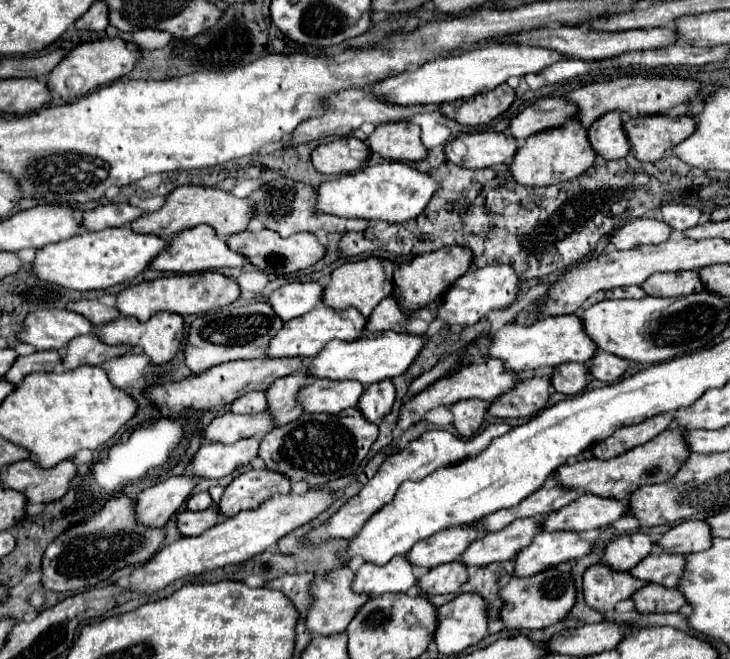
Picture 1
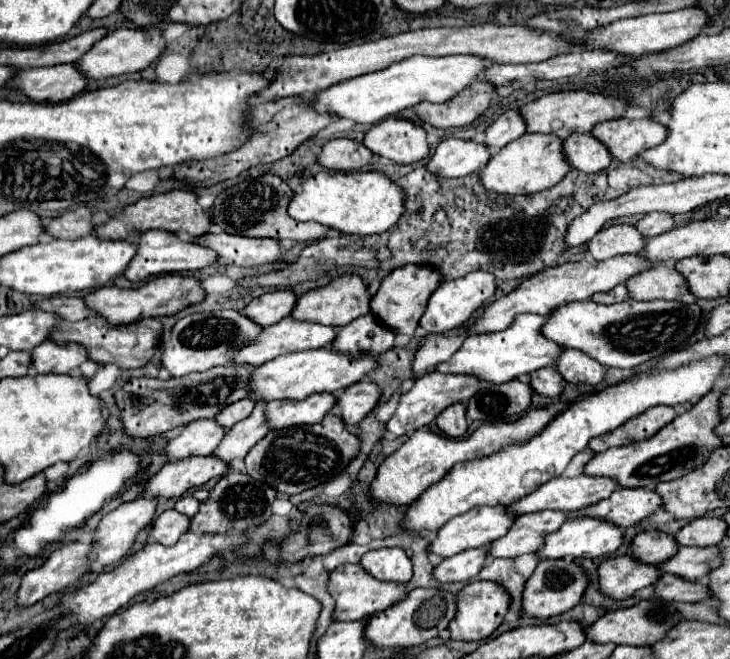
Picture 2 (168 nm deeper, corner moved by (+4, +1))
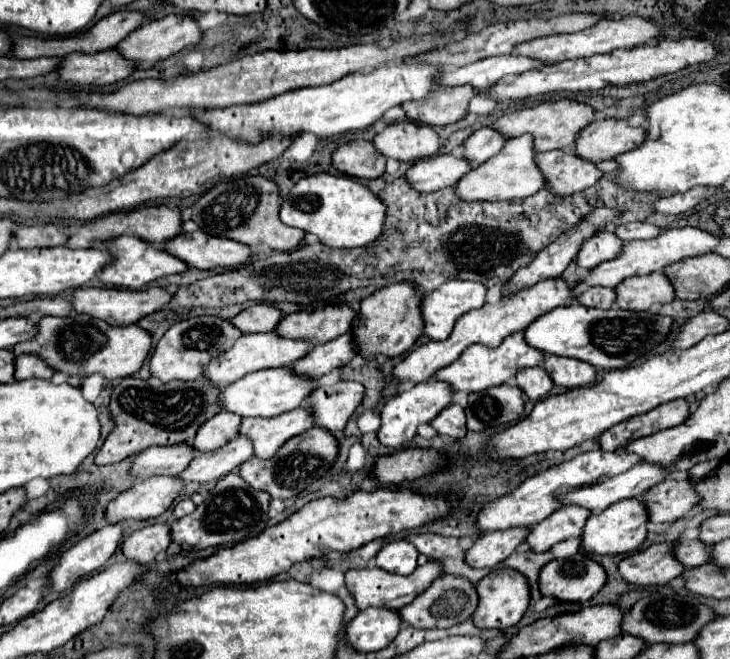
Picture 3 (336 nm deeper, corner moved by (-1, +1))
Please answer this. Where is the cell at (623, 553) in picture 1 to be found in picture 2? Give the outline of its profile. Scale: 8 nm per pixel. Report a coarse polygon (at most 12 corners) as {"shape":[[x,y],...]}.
{"shape":[[642,531],[632,543],[634,557],[660,565],[678,553],[662,531]]}

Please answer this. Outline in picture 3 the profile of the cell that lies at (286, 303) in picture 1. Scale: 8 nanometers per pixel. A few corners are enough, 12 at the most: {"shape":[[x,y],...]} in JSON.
{"shape":[[253,303],[233,325],[243,333],[273,331],[283,311],[269,303]]}

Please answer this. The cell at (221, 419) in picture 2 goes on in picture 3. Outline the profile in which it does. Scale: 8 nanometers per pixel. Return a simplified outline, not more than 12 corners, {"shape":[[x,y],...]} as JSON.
{"shape":[[229,411],[205,421],[193,439],[197,451],[229,443],[241,419]]}

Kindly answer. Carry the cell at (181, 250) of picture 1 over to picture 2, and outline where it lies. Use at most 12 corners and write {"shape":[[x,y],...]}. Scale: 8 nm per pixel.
{"shape":[[168,231],[140,235],[122,273],[132,283],[216,263],[212,251]]}

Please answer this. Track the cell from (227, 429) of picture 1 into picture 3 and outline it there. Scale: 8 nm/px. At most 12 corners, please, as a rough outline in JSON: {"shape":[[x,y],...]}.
{"shape":[[189,443],[149,447],[133,459],[137,477],[179,475],[197,457]]}

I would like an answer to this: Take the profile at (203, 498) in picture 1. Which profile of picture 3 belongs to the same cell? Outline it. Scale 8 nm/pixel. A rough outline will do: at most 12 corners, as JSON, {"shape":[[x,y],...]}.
{"shape":[[189,497],[175,505],[173,515],[185,517],[195,509]]}

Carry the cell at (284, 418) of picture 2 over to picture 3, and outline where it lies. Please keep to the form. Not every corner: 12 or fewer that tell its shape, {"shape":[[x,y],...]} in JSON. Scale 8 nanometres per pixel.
{"shape":[[307,407],[273,419],[243,419],[239,433],[269,459],[313,427]]}

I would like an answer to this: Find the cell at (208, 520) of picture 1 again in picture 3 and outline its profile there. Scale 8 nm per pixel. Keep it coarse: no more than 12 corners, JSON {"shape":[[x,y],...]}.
{"shape":[[157,523],[131,533],[123,553],[151,563],[167,551],[171,527]]}

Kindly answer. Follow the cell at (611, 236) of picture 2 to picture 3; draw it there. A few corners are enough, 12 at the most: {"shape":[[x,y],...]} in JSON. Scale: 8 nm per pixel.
{"shape":[[601,231],[587,239],[577,265],[593,269],[617,257],[625,243]]}

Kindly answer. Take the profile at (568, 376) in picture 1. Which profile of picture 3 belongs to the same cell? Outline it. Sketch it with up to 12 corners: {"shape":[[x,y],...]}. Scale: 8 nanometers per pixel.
{"shape":[[541,367],[521,369],[517,387],[529,399],[541,399],[553,379]]}

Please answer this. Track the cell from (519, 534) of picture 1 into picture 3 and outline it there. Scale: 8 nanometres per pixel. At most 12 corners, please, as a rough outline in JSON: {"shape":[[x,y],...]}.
{"shape":[[559,507],[529,529],[525,549],[543,553],[579,537],[591,511]]}

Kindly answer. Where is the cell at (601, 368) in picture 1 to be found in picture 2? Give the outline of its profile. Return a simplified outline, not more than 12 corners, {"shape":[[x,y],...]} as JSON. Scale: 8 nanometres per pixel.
{"shape":[[564,349],[556,361],[566,383],[598,387],[606,367],[582,351]]}

